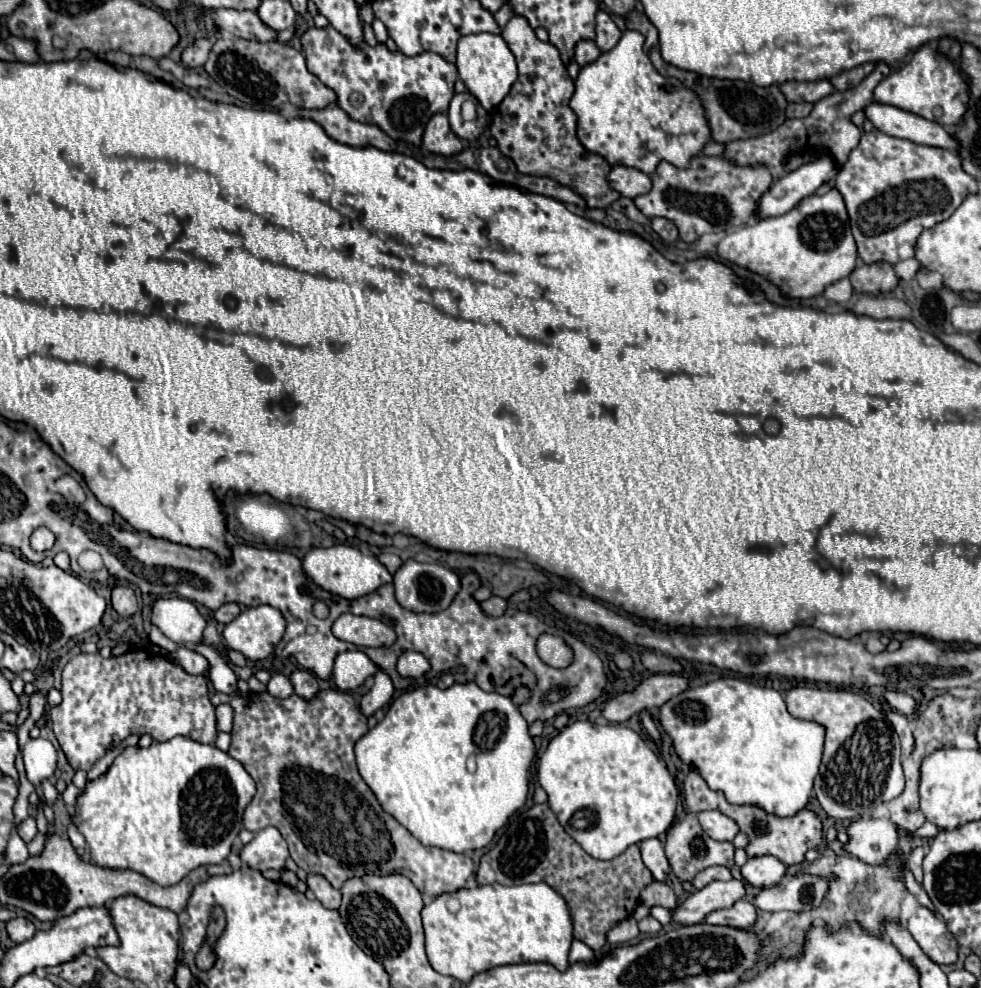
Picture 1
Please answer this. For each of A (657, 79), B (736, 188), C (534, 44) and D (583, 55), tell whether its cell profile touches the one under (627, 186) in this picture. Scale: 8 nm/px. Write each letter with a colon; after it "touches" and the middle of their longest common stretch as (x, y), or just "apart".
A: touches (633, 167)
B: touches (648, 191)
C: touches (611, 185)
D: apart

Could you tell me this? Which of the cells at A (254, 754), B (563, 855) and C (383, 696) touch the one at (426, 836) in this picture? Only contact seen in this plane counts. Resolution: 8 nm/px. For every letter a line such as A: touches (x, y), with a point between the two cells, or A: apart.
A: touches (389, 813)
B: touches (510, 818)
C: touches (391, 700)

